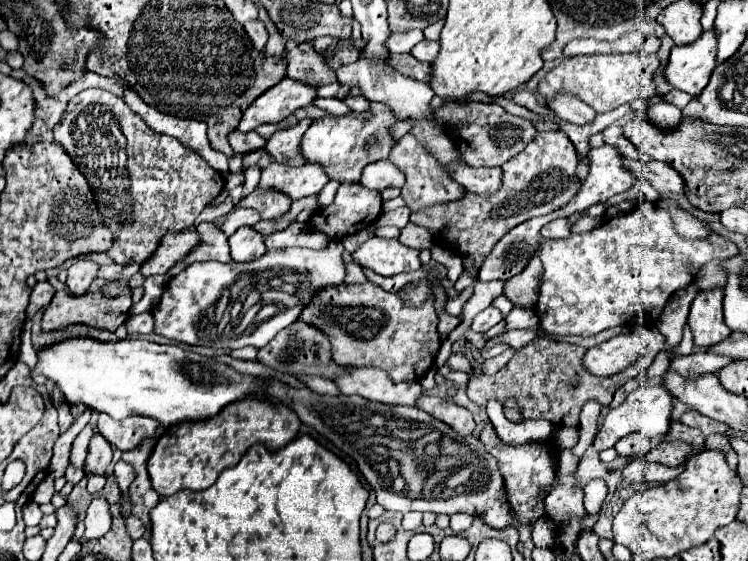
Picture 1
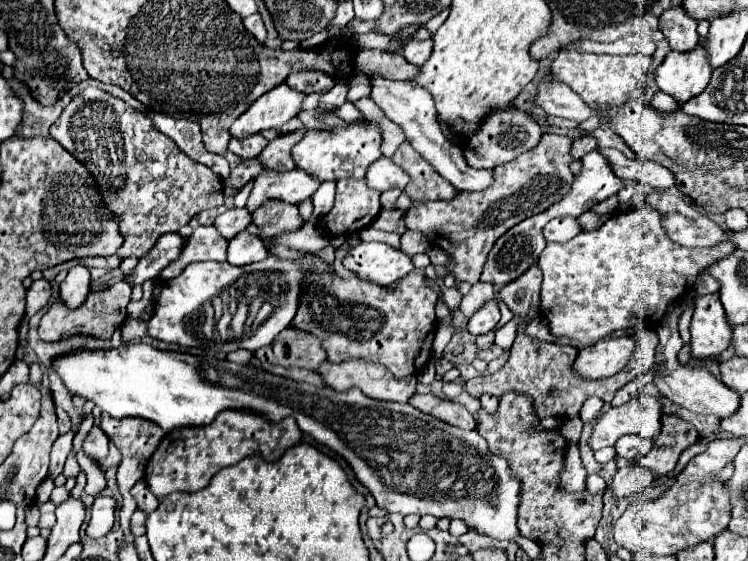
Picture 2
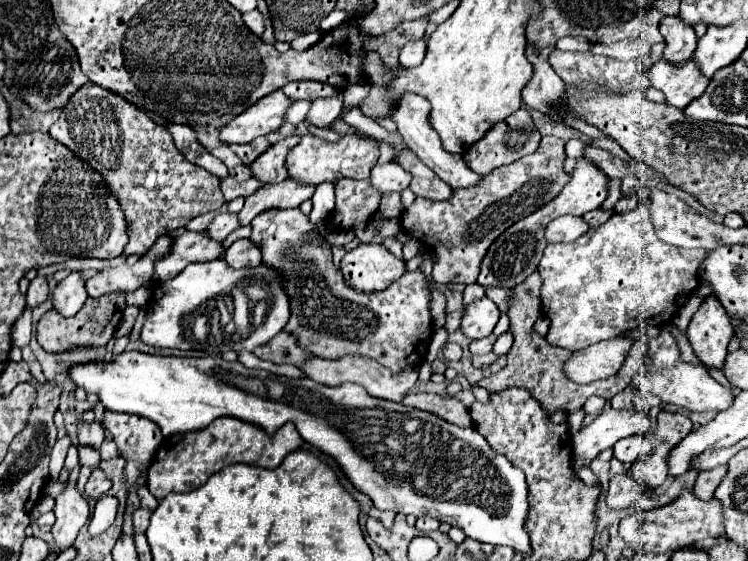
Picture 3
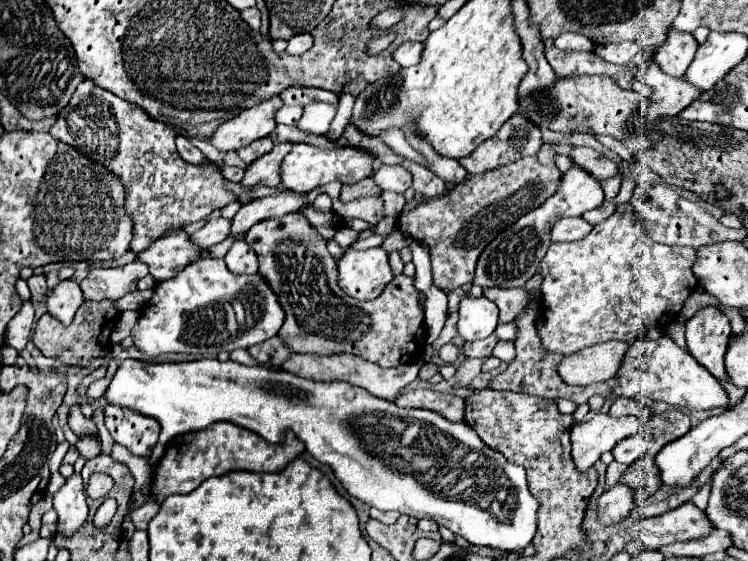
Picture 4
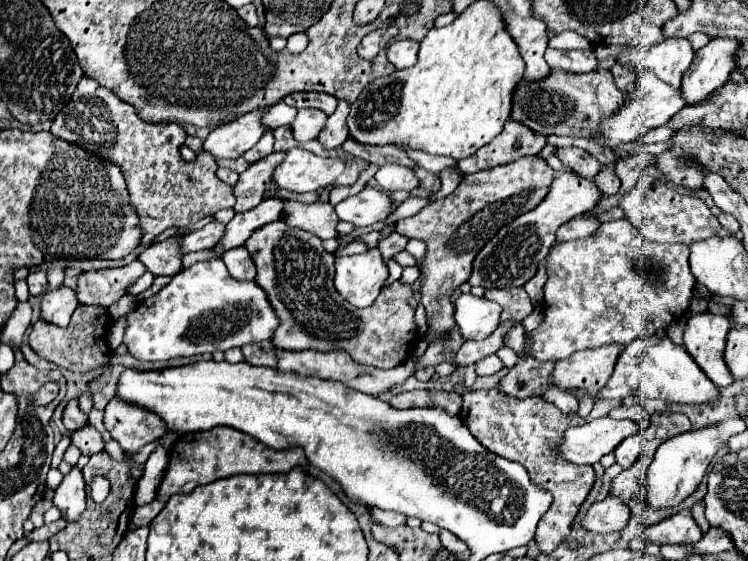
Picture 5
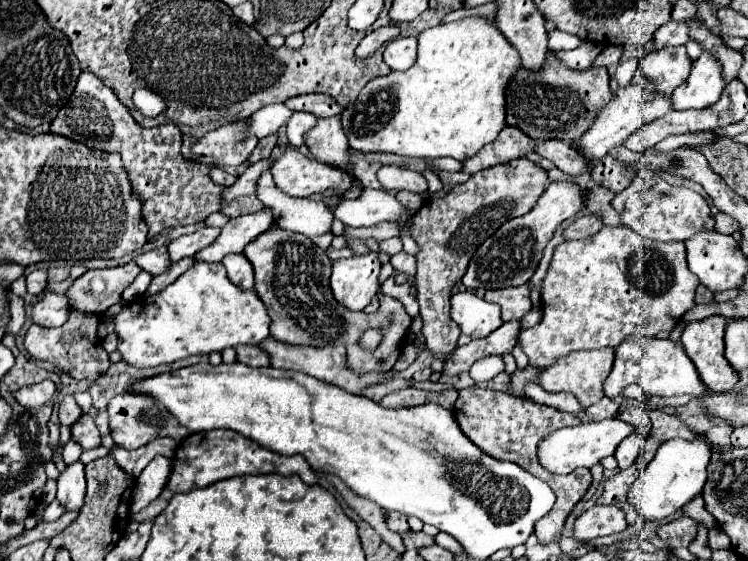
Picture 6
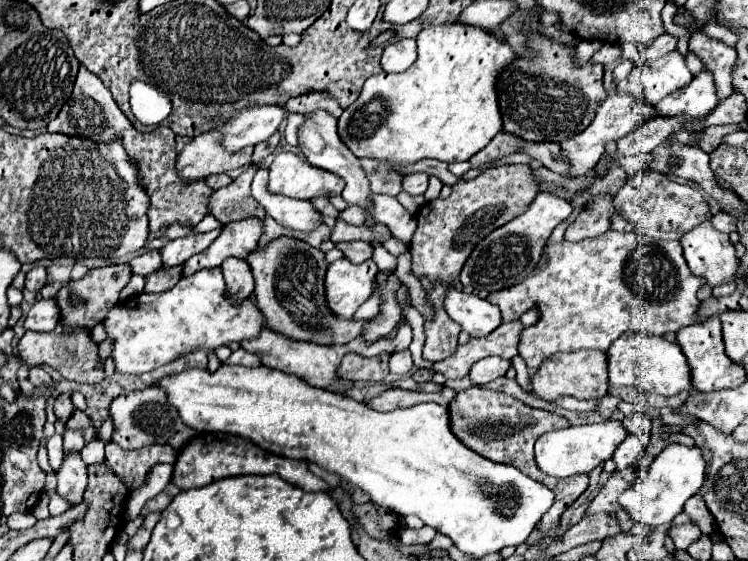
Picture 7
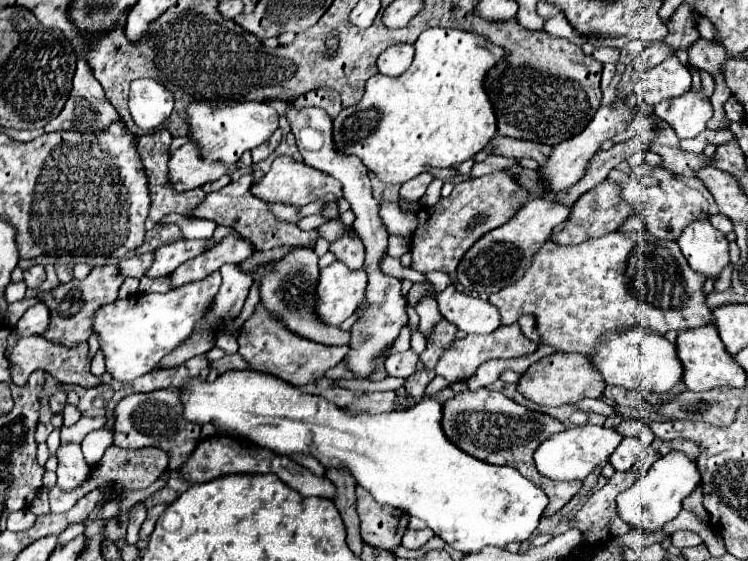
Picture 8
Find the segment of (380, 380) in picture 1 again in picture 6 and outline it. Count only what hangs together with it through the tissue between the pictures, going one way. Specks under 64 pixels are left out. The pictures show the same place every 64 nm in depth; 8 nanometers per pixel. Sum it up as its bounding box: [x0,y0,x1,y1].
[258,336,394,394]

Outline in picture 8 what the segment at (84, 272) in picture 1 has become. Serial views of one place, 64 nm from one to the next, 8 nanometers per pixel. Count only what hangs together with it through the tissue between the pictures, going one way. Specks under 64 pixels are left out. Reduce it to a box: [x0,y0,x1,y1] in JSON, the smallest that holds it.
[14,304,48,338]

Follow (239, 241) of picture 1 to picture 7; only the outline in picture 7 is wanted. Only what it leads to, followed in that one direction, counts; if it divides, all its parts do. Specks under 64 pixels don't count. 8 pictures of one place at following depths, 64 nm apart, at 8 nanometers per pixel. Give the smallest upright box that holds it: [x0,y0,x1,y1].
[220,260,254,304]

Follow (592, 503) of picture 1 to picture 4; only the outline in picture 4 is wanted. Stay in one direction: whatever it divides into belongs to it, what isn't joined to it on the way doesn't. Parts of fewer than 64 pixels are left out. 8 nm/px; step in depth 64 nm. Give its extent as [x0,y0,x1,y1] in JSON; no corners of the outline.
[570,414,642,470]

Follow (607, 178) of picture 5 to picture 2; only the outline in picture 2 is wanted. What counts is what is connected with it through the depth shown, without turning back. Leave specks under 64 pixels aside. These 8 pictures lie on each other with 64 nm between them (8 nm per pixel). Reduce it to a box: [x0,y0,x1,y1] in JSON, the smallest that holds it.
[592,196,618,214]

